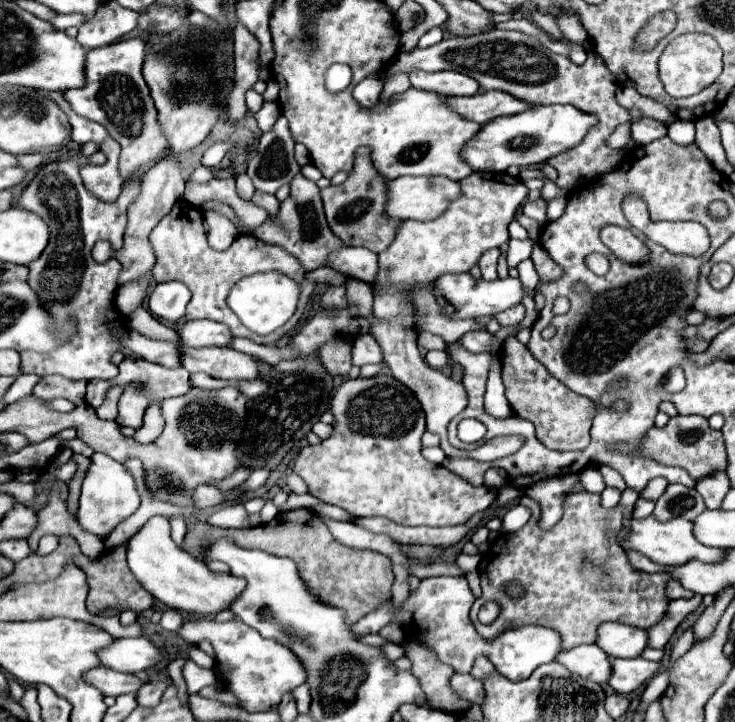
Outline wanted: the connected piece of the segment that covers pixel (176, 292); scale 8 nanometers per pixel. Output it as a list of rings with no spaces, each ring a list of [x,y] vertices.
[[[175,280],[175,282],[163,282],[157,284],[155,290],[149,296],[149,310],[171,324],[177,324],[185,316],[185,306],[191,300],[189,288]]]

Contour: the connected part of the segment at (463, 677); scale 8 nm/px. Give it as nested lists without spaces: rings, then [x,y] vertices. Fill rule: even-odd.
[[[455,674],[455,676],[451,678],[451,688],[453,688],[459,696],[467,698],[467,700],[473,702],[473,704],[483,704],[483,700],[485,700],[483,682],[481,682],[479,678],[473,678],[471,674]]]

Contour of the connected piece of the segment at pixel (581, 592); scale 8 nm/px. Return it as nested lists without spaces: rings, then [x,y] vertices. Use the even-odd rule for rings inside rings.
[[[569,492],[563,498],[563,518],[551,530],[543,530],[539,528],[539,504],[529,496],[521,496],[519,502],[531,508],[531,520],[521,530],[501,534],[491,542],[479,568],[483,596],[471,606],[471,620],[485,640],[493,640],[509,628],[537,624],[563,632],[563,646],[569,650],[579,644],[593,644],[597,640],[597,628],[603,622],[651,628],[665,616],[671,602],[665,594],[671,574],[649,574],[631,568],[625,550],[615,538],[623,518],[619,506],[605,510],[597,494]],[[509,580],[521,582],[525,588],[523,598],[513,600],[503,592]],[[489,600],[497,602],[501,610],[499,616],[485,626],[477,614]]]

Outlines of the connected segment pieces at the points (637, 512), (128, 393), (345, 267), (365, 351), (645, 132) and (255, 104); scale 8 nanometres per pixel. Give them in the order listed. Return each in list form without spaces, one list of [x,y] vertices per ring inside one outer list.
[[[639,498],[639,500],[637,500],[637,506],[635,506],[635,510],[633,510],[633,516],[635,516],[635,518],[647,518],[651,512],[653,512],[653,502],[649,502],[649,500],[645,500],[645,498]]]
[[[125,358],[119,364],[119,374],[111,380],[91,380],[87,382],[87,404],[93,408],[99,408],[105,400],[105,394],[109,388],[113,386],[121,386],[123,394],[119,398],[119,416],[117,416],[117,424],[123,426],[131,426],[131,428],[141,428],[143,426],[143,416],[145,410],[155,404],[155,402],[163,402],[165,398],[173,398],[173,396],[183,396],[187,394],[193,386],[189,380],[189,372],[185,368],[165,368],[159,364],[151,364],[147,360],[139,360],[139,358]]]
[[[341,248],[339,252],[335,252],[335,256],[331,256],[329,266],[349,278],[357,278],[369,284],[375,282],[379,270],[377,254],[367,248]]]
[[[363,334],[363,336],[355,338],[355,348],[353,348],[353,364],[355,366],[377,364],[381,360],[383,360],[383,352],[373,334]]]
[[[641,118],[631,123],[631,135],[639,146],[645,146],[667,134],[667,126],[655,118]]]
[[[247,90],[247,108],[255,114],[255,112],[259,112],[261,110],[261,106],[263,106],[263,96],[261,94],[257,94],[255,90]]]

